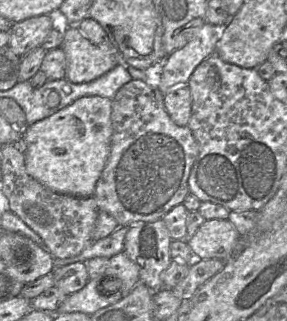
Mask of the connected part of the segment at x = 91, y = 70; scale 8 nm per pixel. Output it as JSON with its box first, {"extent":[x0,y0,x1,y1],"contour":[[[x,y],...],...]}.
{"extent":[63,27,118,83],"contour":[[[69,27],[63,34],[67,68],[65,78],[71,83],[88,83],[118,65],[118,53],[106,52],[87,39],[78,28]]]}

